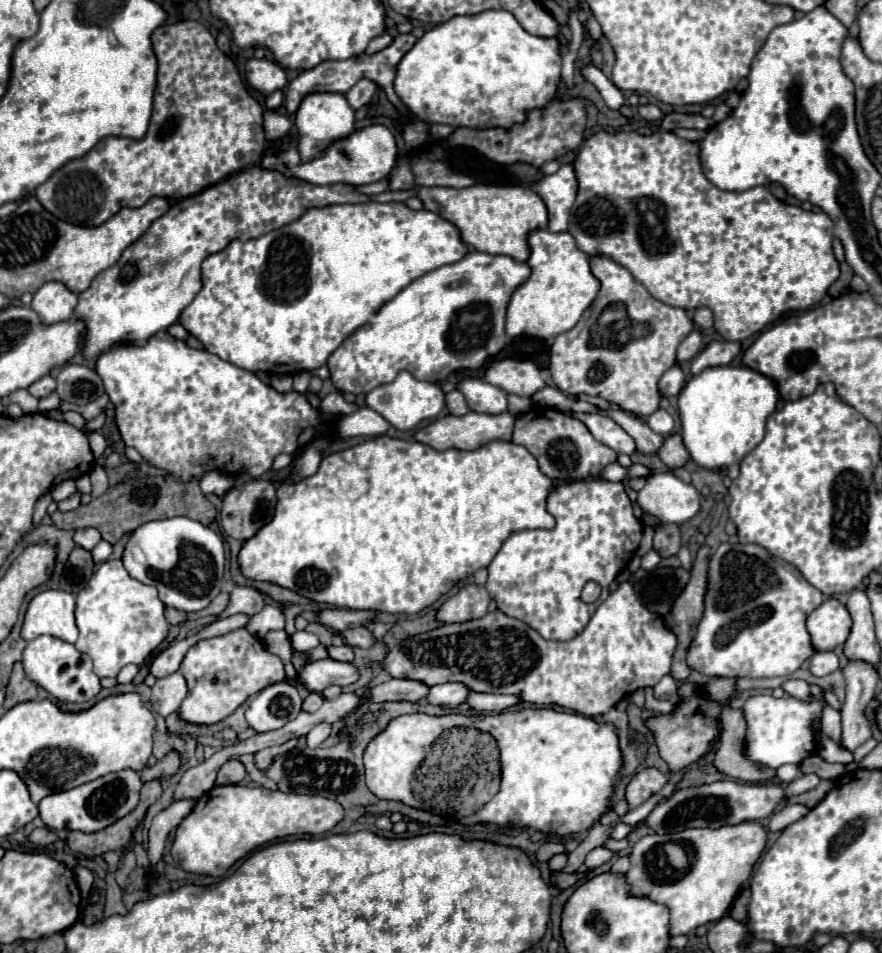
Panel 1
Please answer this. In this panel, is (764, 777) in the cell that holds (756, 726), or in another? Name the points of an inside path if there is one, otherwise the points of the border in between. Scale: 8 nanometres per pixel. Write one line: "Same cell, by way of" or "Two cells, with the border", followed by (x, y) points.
Two cells, with the border (742, 710), (747, 721), (746, 742), (744, 745), (746, 758), (760, 767), (768, 766), (769, 768), (776, 769)

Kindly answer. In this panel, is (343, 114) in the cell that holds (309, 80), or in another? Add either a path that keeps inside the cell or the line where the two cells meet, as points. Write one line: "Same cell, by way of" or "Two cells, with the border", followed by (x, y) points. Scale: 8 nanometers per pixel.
Two cells, with the border (293, 118), (296, 114), (296, 111), (299, 109), (300, 103), (303, 101), (303, 98), (307, 94), (315, 92), (332, 92), (343, 93), (345, 95)

